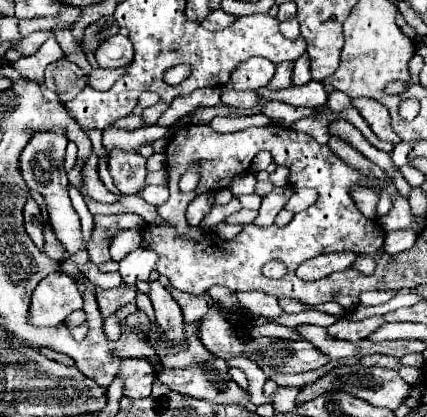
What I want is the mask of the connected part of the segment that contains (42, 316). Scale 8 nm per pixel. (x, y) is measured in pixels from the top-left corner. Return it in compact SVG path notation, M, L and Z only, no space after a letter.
M53 272L33 290L29 322L35 326L57 326L79 308L83 308L83 294L79 294L77 282L65 272Z

